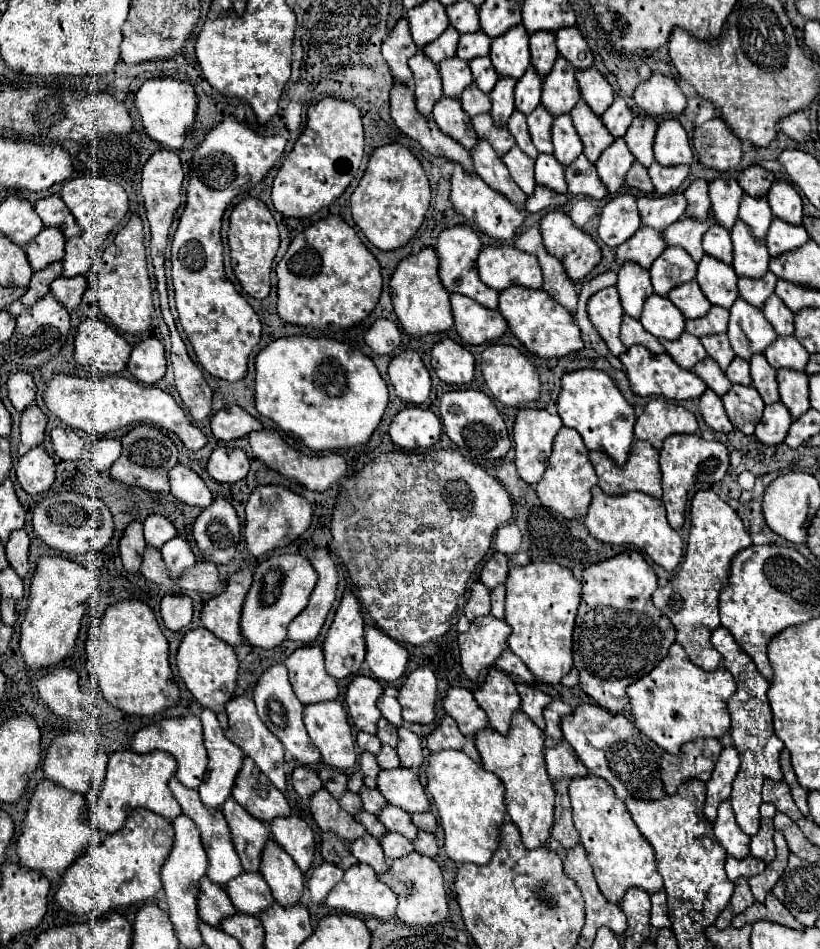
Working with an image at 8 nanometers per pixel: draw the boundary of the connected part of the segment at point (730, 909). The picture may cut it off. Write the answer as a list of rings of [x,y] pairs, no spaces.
[[[745,877],[737,879],[737,881],[735,881],[733,897],[731,897],[731,901],[729,901],[727,909],[725,909],[725,911],[721,911],[721,915],[717,917],[715,925],[717,925],[719,929],[725,929],[725,925],[729,925],[729,923],[731,923],[731,919],[733,919],[737,913],[741,913],[743,909],[747,909],[747,907],[749,907],[749,905],[753,905],[753,903],[755,903],[755,899],[753,899],[753,895],[751,895],[751,889],[749,889],[747,879],[745,879]]]

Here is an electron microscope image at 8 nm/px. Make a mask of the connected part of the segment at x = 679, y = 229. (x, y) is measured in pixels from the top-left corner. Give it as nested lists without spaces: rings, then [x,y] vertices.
[[[709,215],[709,219],[705,223],[701,223],[699,219],[693,219],[693,217],[685,217],[685,219],[669,225],[669,229],[665,229],[663,235],[665,235],[667,245],[679,245],[693,257],[693,261],[701,261],[701,257],[705,253],[701,247],[701,237],[713,223],[715,223],[713,215]]]

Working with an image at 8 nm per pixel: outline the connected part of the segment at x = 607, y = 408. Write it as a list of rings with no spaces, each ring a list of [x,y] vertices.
[[[579,369],[565,373],[561,379],[561,395],[557,399],[557,411],[565,427],[579,431],[589,451],[607,453],[617,465],[625,465],[633,445],[635,411],[625,401],[617,385],[603,371]]]

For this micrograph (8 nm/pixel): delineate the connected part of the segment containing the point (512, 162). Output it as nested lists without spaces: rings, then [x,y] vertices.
[[[517,145],[509,149],[509,153],[505,153],[505,157],[501,159],[509,167],[513,181],[523,189],[525,195],[531,195],[535,191],[535,173],[533,173],[535,161],[529,159]]]

